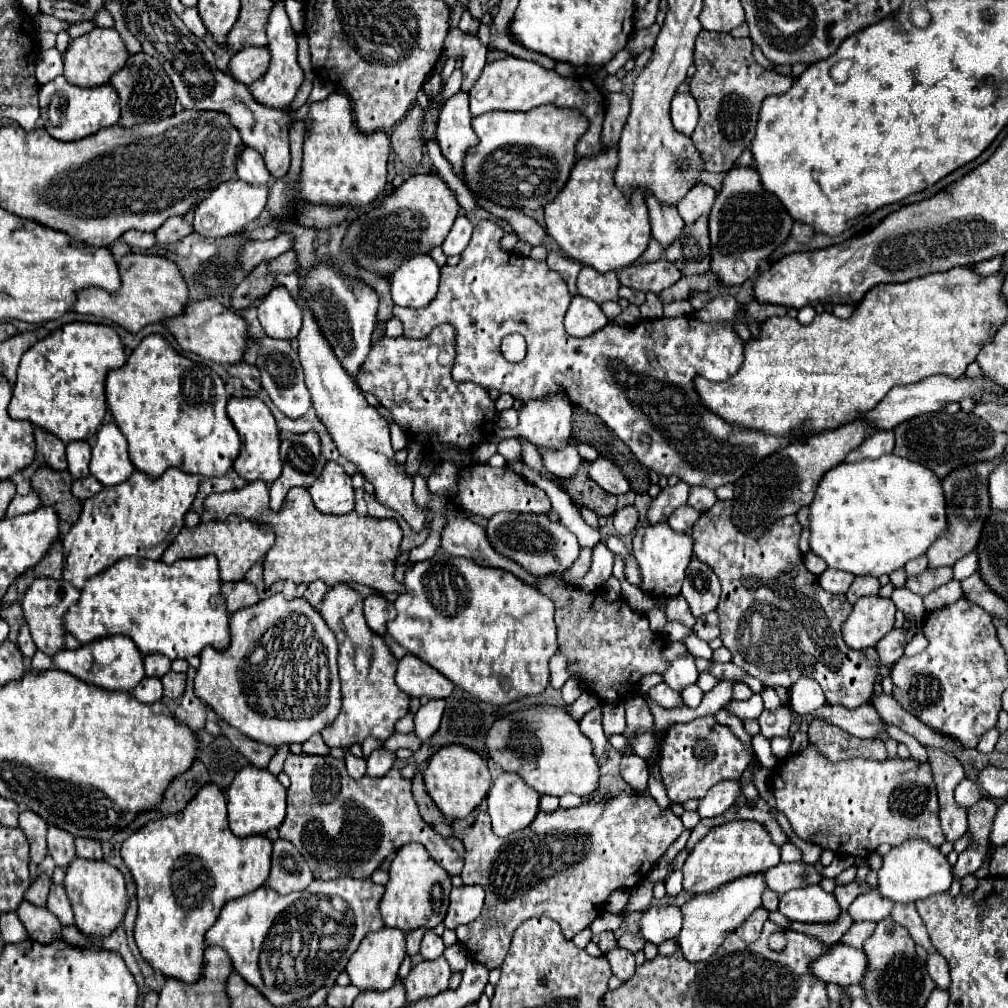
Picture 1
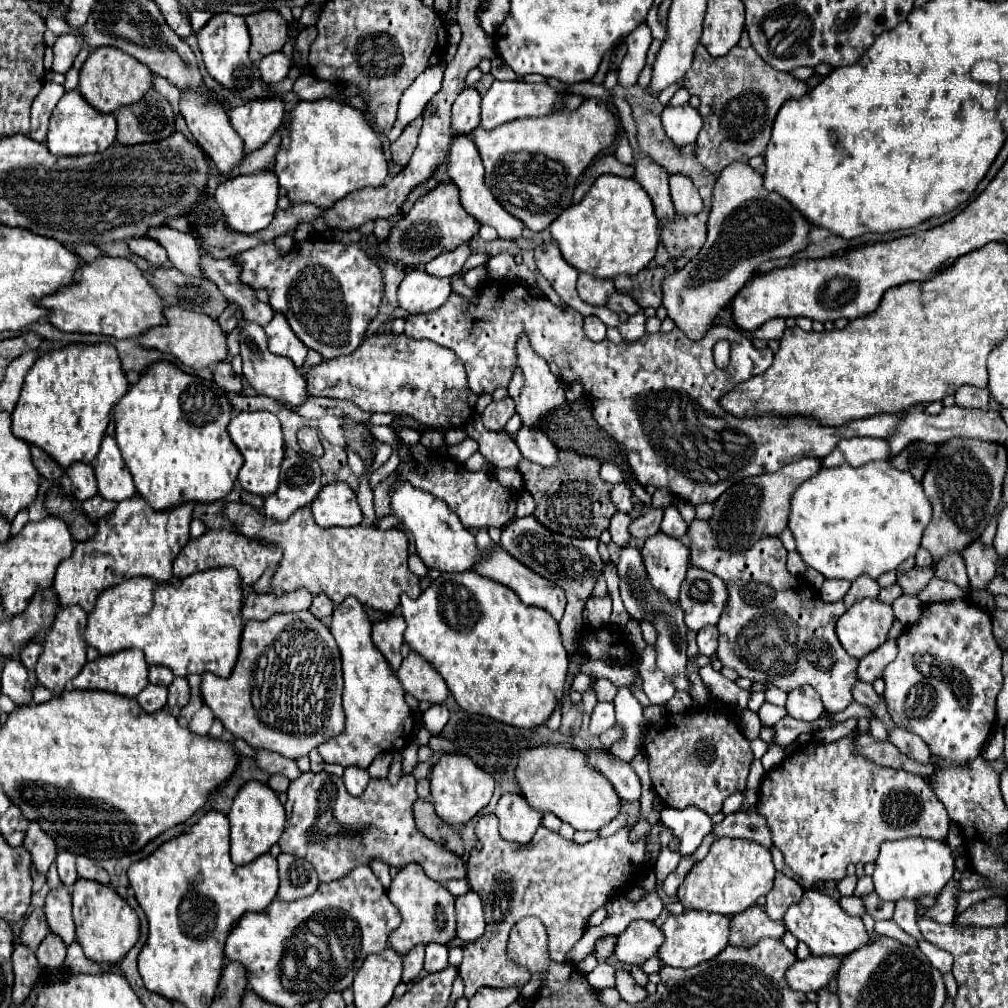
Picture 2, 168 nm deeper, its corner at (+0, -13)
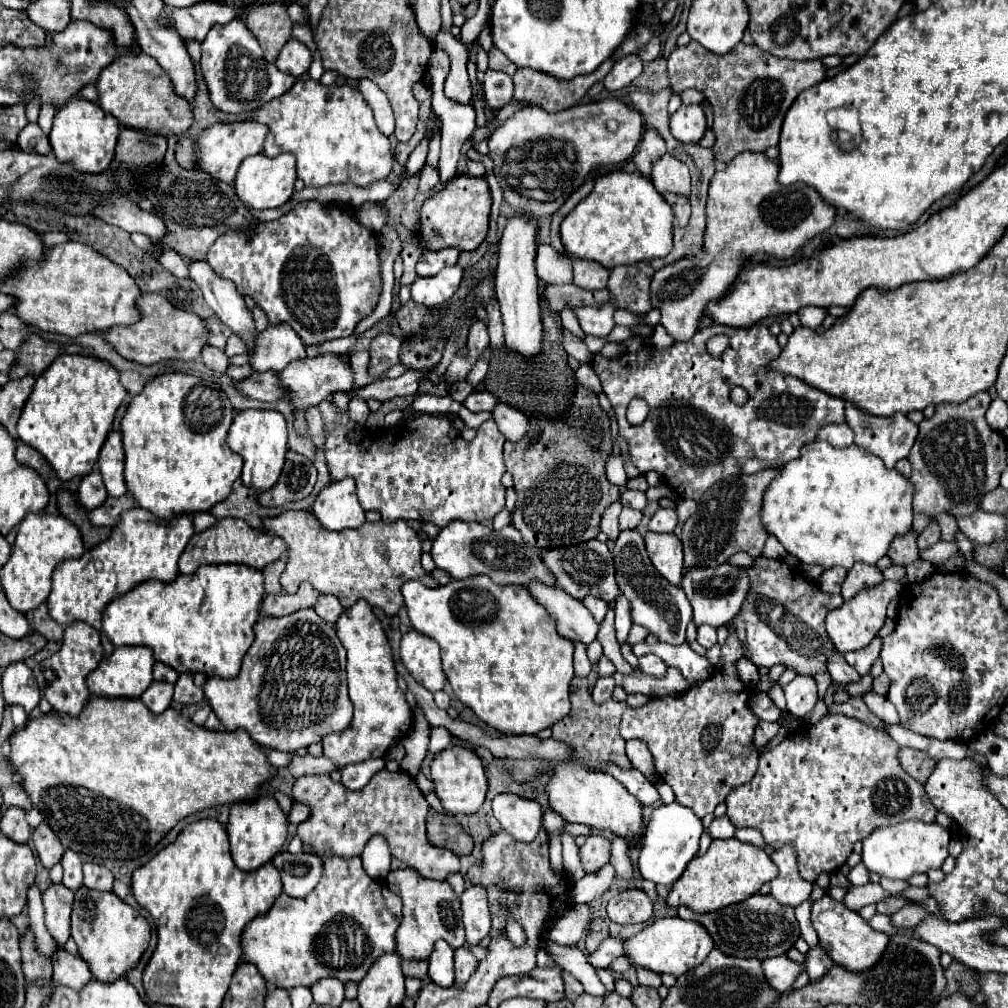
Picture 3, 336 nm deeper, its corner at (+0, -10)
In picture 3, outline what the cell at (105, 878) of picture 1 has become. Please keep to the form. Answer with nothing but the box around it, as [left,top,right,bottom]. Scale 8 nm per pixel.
[72,885,150,983]

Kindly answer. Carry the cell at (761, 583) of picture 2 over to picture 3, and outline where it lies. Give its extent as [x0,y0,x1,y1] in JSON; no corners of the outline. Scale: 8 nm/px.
[732,557,844,675]

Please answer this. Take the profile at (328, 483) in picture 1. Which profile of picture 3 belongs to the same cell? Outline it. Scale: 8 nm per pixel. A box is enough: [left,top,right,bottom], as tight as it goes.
[314,479,366,531]

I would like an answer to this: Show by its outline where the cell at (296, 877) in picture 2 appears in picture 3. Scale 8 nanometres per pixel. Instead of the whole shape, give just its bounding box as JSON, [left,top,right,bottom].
[272,851,322,897]

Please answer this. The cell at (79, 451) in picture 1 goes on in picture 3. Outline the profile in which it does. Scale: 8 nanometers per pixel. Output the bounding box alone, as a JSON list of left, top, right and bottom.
[78,469,108,509]

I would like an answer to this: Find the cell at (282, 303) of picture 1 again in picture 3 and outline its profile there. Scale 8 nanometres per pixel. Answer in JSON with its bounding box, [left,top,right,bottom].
[250,325,306,371]

